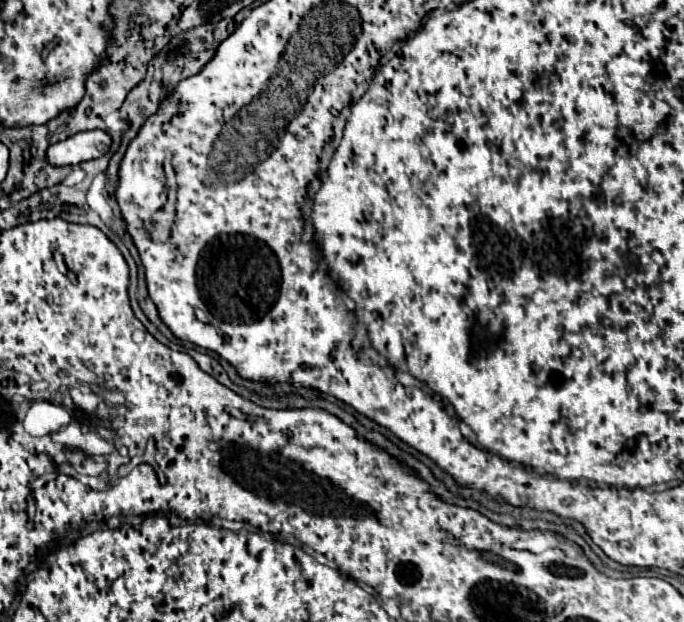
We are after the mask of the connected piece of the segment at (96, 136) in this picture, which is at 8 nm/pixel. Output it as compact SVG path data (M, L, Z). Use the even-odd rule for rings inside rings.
M86 130L48 146L46 158L52 166L72 166L104 156L110 142L112 140L104 130Z

